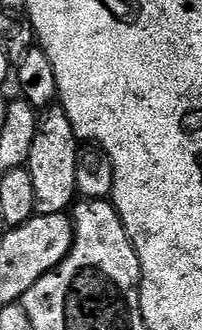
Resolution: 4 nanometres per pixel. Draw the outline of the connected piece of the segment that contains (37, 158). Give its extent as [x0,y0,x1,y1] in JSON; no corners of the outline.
[29,107,80,216]

